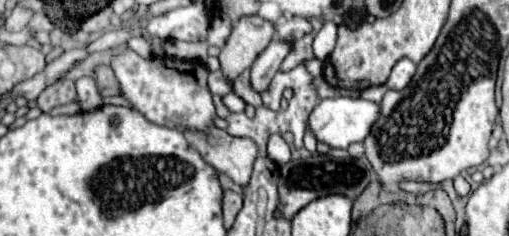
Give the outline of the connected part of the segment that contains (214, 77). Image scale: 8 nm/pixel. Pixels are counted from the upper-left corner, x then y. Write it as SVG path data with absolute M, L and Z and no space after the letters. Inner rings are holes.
M209 72L209 78L207 78L207 86L211 90L211 94L217 94L217 96L223 96L223 94L229 94L231 92L231 84L227 84L221 76L221 72Z

